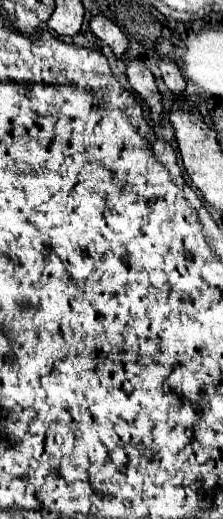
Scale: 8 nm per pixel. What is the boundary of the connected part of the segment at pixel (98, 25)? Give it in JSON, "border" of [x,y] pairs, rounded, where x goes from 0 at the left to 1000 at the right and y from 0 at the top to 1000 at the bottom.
{"border":[[[417,31],[408,35],[408,46],[399,46],[399,54],[408,54],[408,62],[444,73],[444,77],[462,77],[471,85],[489,85],[498,89],[498,96],[507,96],[507,104],[525,108],[525,112],[543,112],[561,100],[570,100],[570,69],[534,58],[534,50],[516,50],[489,35],[471,35],[471,31]]]}

